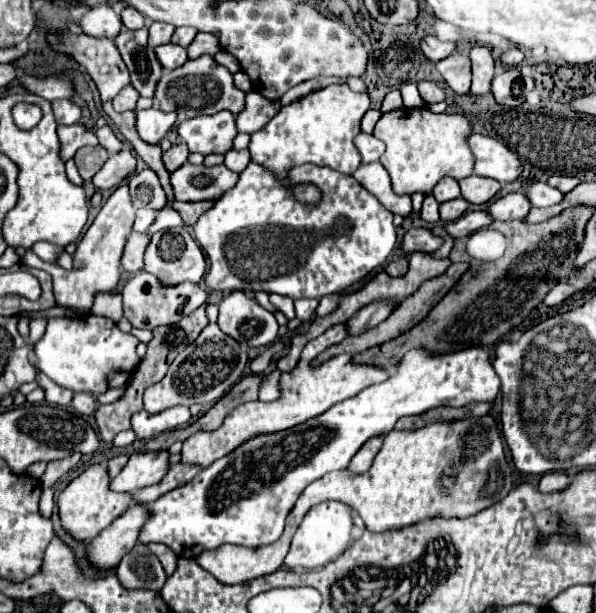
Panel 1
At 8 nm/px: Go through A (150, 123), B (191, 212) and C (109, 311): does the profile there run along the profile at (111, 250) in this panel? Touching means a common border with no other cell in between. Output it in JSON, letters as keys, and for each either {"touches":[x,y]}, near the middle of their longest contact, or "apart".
{"A":"apart","B":"apart","C":{"touches":[102,291]}}

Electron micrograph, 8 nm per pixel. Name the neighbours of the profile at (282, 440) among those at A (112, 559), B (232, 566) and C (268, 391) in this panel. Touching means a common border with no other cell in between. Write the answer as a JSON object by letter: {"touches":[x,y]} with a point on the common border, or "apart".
{"A":{"touches":[145,523]},"B":{"touches":[244,545]},"C":"apart"}

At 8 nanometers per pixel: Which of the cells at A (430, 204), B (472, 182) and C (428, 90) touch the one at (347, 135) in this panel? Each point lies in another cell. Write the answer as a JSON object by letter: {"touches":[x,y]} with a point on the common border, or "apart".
{"A":"apart","B":"apart","C":"apart"}

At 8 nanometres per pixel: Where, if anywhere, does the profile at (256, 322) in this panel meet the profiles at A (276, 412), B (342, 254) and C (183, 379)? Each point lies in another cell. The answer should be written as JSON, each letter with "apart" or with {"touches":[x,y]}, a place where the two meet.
{"A":"apart","B":{"touches":[238,289]},"C":{"touches":[232,337]}}

